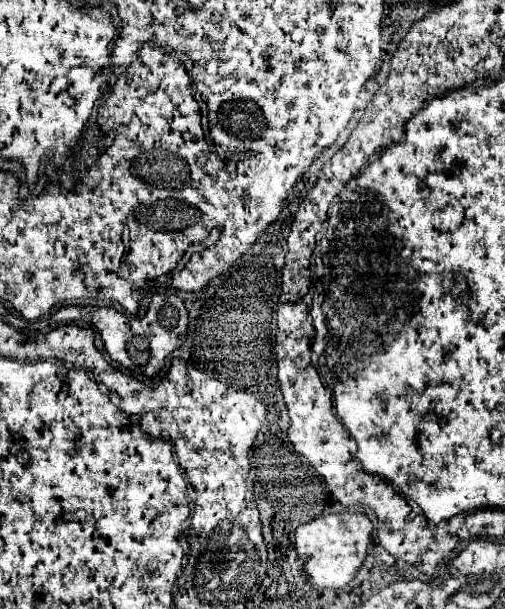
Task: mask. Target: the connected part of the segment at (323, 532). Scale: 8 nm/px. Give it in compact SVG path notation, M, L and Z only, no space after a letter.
M339 503L339 505L331 505L329 509L325 509L319 519L313 519L295 529L297 555L299 555L299 559L305 561L305 565L303 565L305 573L309 575L309 579L315 587L339 589L339 587L345 587L355 577L355 573L359 571L359 567L367 555L367 547L369 547L371 531L373 531L371 521L378 529L375 514L367 514L365 508L359 505L343 507Z

